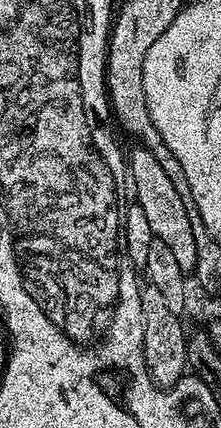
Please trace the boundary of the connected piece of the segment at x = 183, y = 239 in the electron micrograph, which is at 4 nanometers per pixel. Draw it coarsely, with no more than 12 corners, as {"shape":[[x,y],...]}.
{"shape":[[128,153],[133,200],[154,240],[193,274],[196,238],[172,179],[156,155]]}

